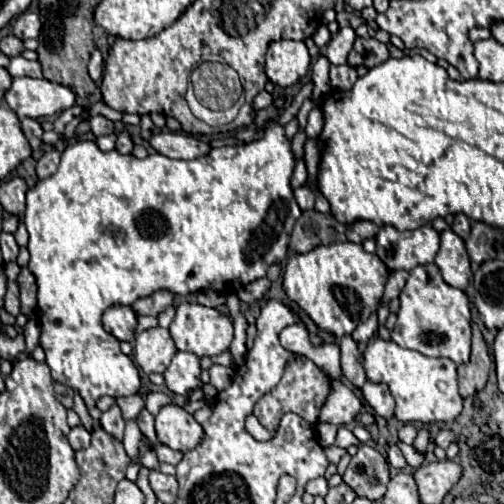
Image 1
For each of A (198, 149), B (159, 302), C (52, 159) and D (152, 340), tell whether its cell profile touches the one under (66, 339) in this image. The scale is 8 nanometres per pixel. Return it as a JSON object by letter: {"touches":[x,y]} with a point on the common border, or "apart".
{"A":{"touches":[182,158]},"B":{"touches":[153,292]},"C":{"touches":[56,169]},"D":{"touches":[134,362]}}

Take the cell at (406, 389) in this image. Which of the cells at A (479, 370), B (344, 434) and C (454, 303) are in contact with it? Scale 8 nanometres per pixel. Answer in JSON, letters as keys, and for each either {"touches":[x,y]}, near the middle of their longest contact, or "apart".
{"A":{"touches":[458,383]},"B":"apart","C":{"touches":[423,353]}}

